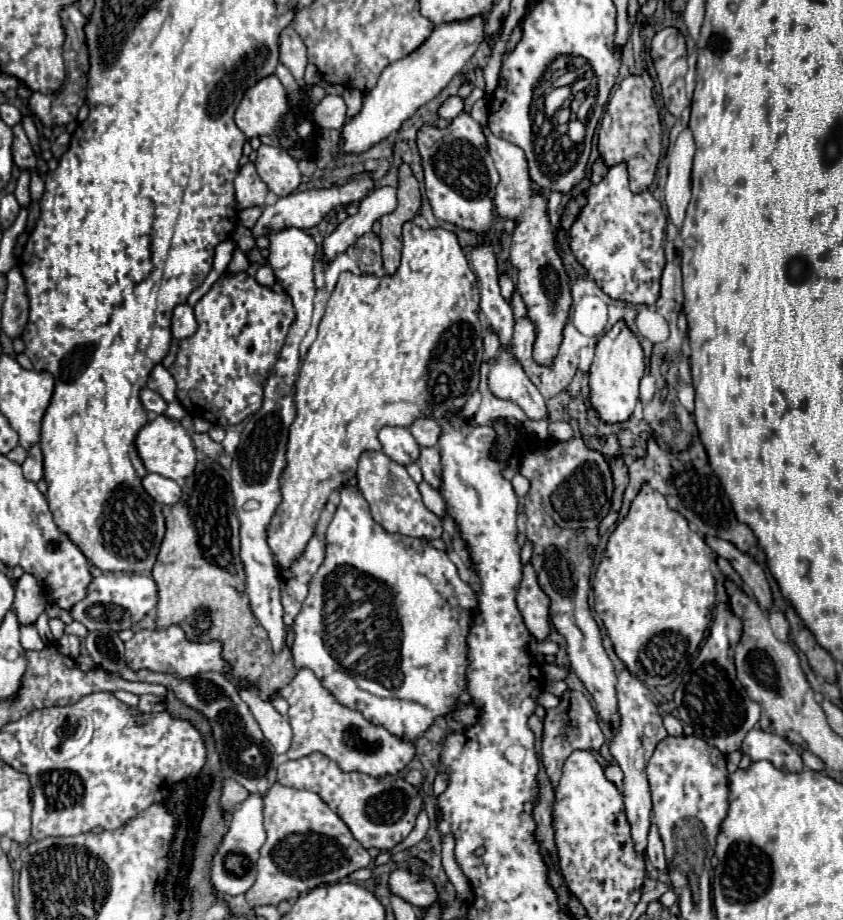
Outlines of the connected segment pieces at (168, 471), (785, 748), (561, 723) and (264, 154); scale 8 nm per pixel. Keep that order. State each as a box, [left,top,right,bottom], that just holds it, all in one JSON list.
[[134,414,196,480],[742,730,804,772],[542,690,604,784],[256,144,300,198]]

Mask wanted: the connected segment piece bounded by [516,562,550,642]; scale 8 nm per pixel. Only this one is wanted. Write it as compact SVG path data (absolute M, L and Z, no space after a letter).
M530 562L524 566L524 578L522 578L516 602L530 634L538 642L546 640L546 636L550 634L550 618L548 618L550 598L538 586L538 578Z

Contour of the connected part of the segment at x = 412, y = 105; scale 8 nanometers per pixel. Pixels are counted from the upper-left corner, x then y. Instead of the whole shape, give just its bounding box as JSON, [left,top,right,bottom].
[342,16,486,154]

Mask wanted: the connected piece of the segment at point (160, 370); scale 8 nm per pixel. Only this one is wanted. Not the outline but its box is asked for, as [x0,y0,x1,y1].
[148,364,176,402]

